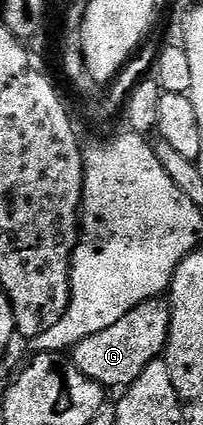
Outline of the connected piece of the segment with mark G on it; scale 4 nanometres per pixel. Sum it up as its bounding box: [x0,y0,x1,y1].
[73,298,170,389]

